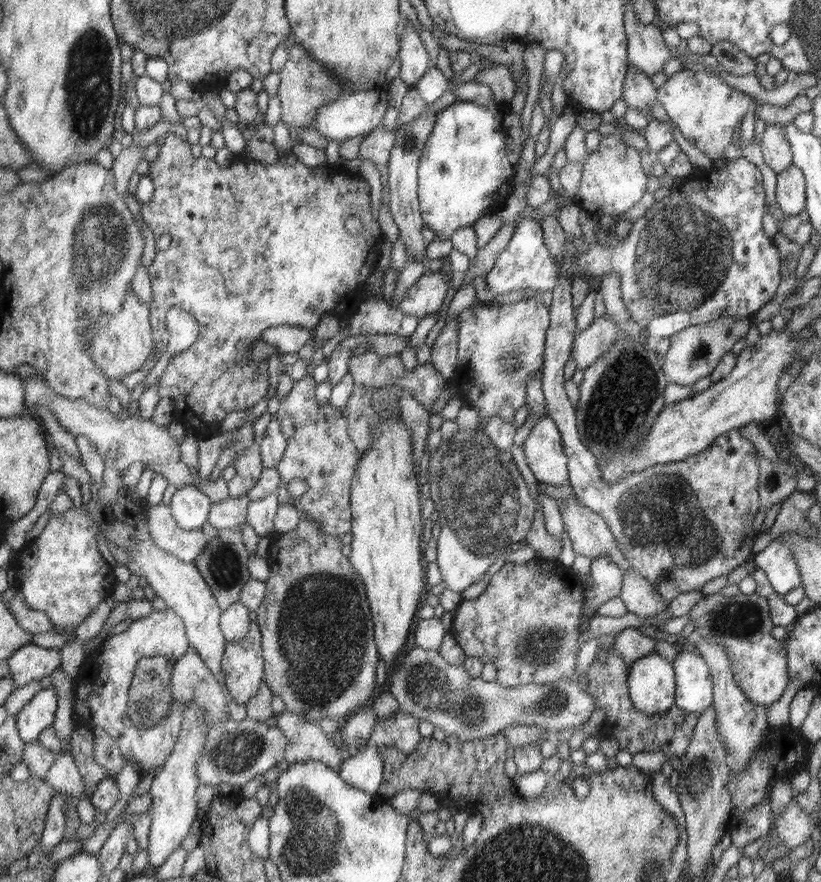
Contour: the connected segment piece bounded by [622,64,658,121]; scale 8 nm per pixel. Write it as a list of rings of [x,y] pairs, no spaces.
[[[628,64],[628,74],[626,74],[625,78],[625,94],[622,95],[627,106],[637,108],[651,121],[651,107],[654,102],[657,102],[656,92],[658,92],[658,86],[654,86],[652,77]]]

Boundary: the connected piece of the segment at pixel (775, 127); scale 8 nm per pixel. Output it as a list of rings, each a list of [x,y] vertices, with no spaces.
[[[766,123],[762,134],[762,152],[765,163],[777,174],[793,163],[792,147],[785,138],[782,125]]]

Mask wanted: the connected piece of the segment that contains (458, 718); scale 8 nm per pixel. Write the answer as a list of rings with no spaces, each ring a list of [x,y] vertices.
[[[414,647],[402,662],[394,666],[390,678],[390,692],[396,698],[399,710],[418,717],[420,722],[432,722],[436,729],[442,729],[446,736],[456,736],[458,740],[480,740],[502,733],[504,728],[516,725],[537,725],[548,731],[558,732],[582,726],[588,717],[598,710],[594,696],[584,692],[574,680],[558,679],[554,684],[530,683],[523,687],[504,687],[500,683],[487,682],[481,677],[468,675],[464,665],[448,663],[437,650],[426,650]]]

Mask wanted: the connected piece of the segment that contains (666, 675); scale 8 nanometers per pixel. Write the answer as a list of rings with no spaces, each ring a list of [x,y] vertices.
[[[657,652],[632,662],[629,694],[634,707],[648,716],[664,717],[676,704],[676,669]]]

